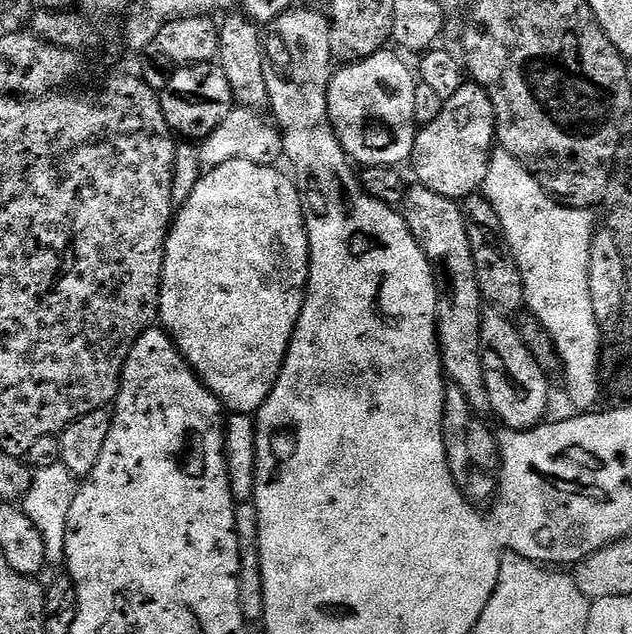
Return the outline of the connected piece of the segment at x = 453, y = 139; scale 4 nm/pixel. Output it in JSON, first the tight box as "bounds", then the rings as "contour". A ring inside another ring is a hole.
{"bounds":[409,83,496,202],"contour":[[[464,83],[456,95],[452,95],[441,106],[442,110],[417,130],[414,138],[414,150],[409,164],[414,165],[417,184],[424,186],[428,191],[436,191],[436,195],[444,195],[449,201],[465,202],[465,197],[477,194],[482,188],[484,179],[488,175],[490,155],[496,148],[496,134],[494,132],[494,108],[492,99],[479,85]]]}

